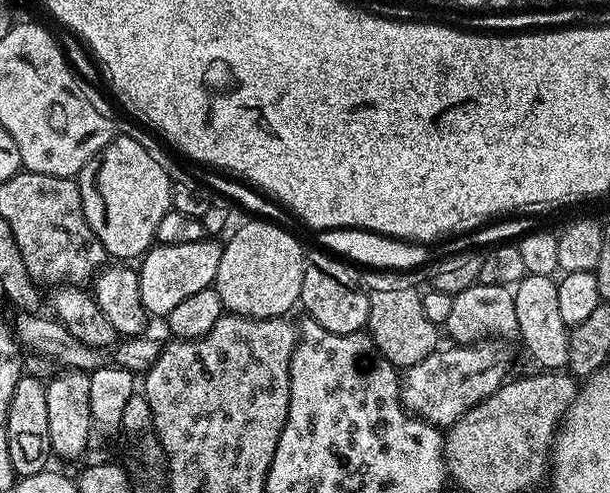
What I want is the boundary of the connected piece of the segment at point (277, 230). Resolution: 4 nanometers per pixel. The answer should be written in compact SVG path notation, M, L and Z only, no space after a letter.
M256 222L260 223L244 223L227 236L214 286L225 312L255 319L278 319L299 304L306 251L286 228L279 227L279 222Z

